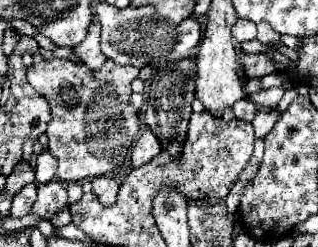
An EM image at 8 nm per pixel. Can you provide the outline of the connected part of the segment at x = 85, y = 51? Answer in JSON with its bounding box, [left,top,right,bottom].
[73,22,107,70]

